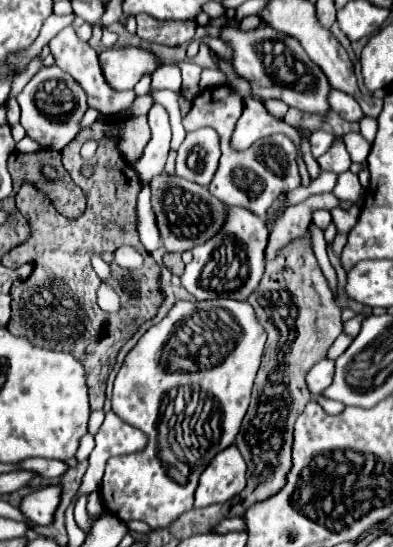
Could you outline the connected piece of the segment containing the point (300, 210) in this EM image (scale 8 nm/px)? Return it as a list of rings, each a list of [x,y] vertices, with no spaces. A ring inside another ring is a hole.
[[[320,193],[320,195],[312,195],[306,201],[290,207],[282,215],[282,219],[274,225],[274,229],[270,231],[270,241],[268,241],[268,247],[266,247],[266,259],[276,257],[278,249],[288,245],[290,239],[304,235],[308,223],[312,221],[314,209],[320,209],[320,207],[332,209],[332,207],[338,207],[338,205],[340,205],[340,201],[332,193]]]

